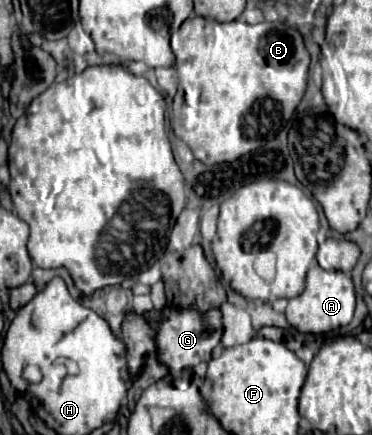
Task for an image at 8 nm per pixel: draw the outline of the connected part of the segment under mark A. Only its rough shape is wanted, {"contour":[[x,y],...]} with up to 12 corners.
{"contour":[[312,266],[286,320],[304,334],[348,326],[350,274]]}

